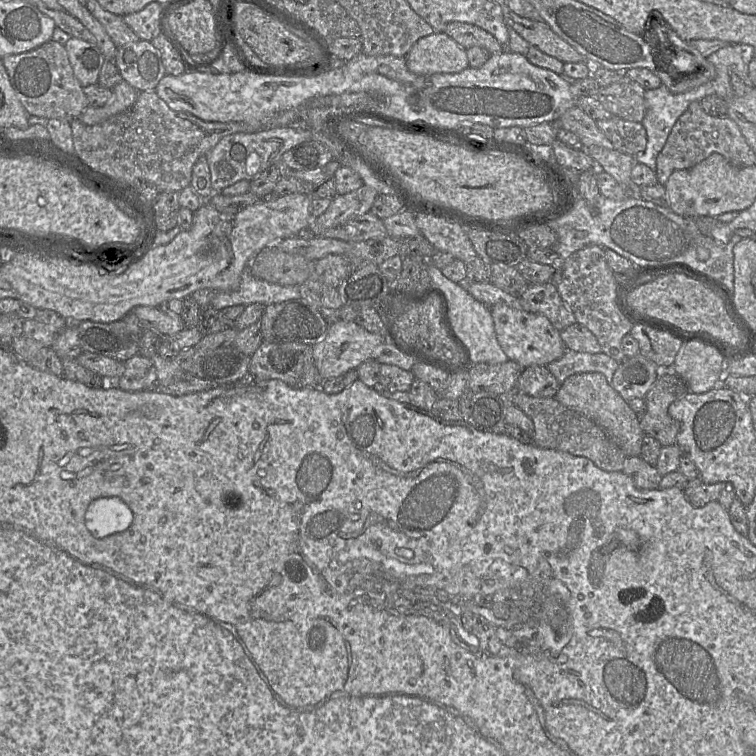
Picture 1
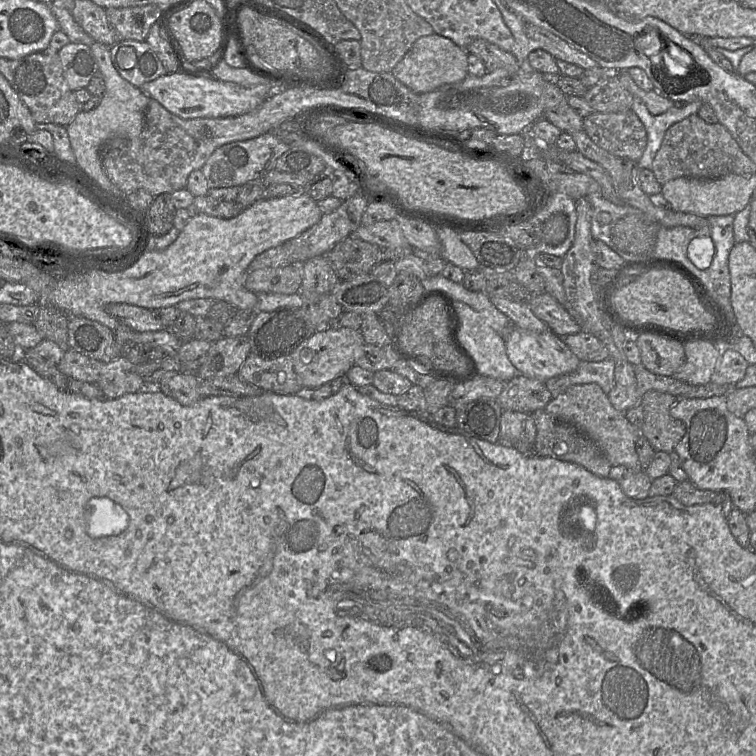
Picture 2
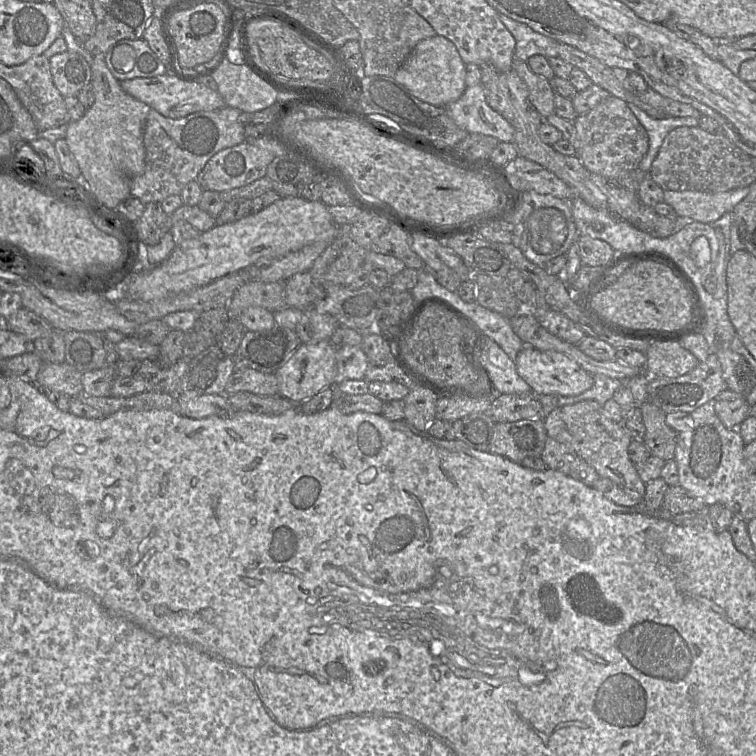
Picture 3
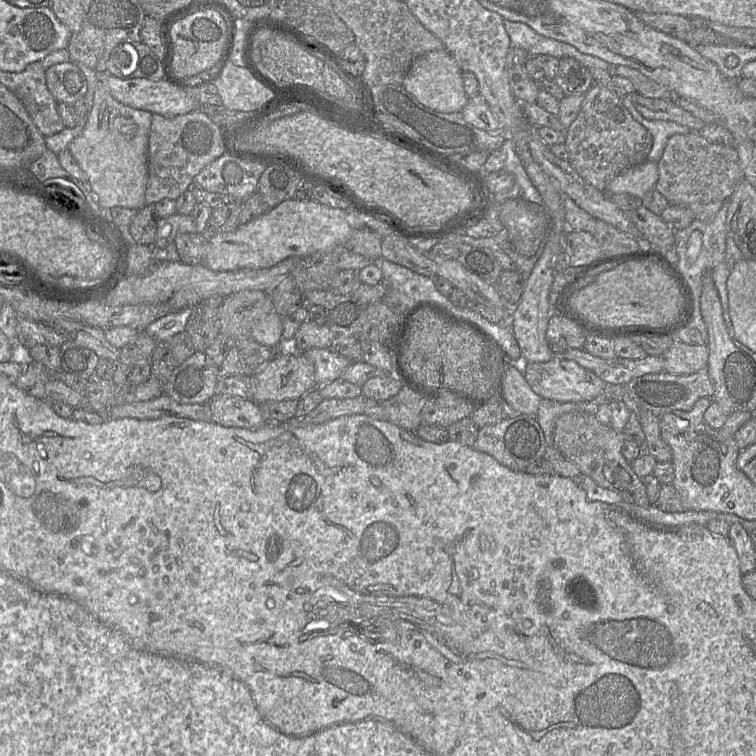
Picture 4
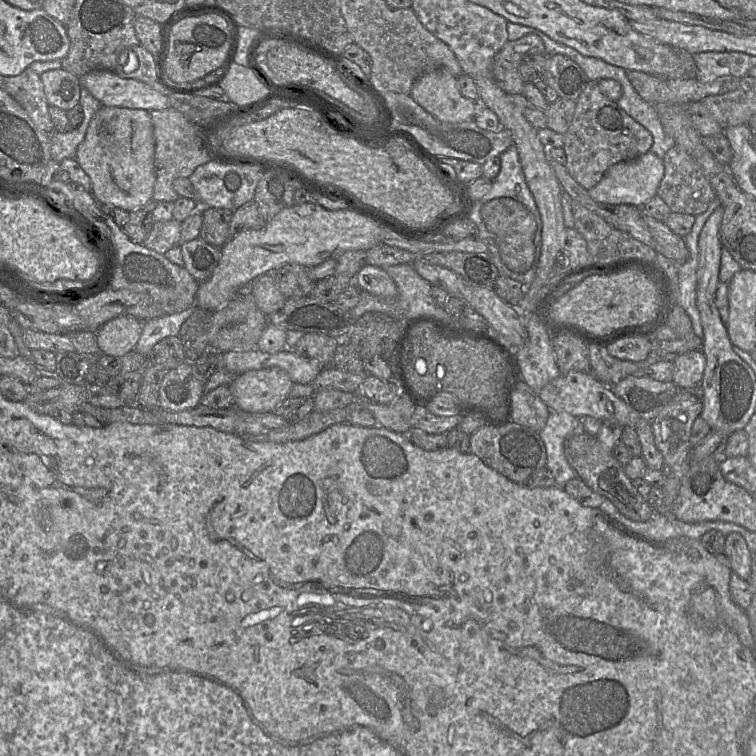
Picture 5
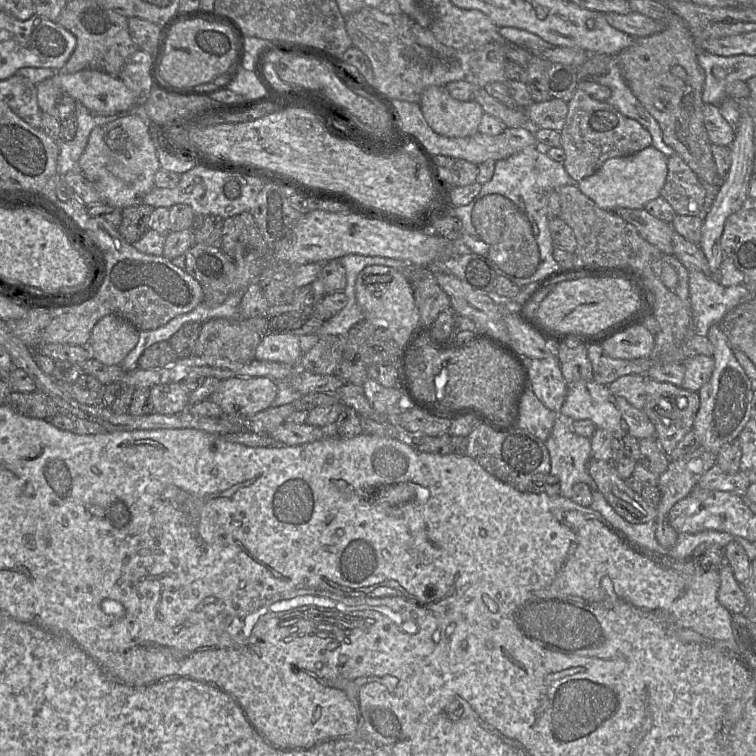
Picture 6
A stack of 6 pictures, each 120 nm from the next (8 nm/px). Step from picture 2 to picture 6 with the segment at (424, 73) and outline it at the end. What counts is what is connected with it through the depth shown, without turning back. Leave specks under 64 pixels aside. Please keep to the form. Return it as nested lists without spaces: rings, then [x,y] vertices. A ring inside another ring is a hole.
[[[445,86],[426,88],[419,105],[427,124],[436,133],[450,138],[463,138],[477,133],[484,114],[479,103],[456,100]]]

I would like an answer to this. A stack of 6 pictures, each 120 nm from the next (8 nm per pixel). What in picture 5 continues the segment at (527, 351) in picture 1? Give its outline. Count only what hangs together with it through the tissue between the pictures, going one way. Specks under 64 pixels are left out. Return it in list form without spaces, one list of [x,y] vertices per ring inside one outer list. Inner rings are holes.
[[[574,371],[561,374],[546,384],[538,395],[550,410],[567,412],[577,418],[590,416],[602,421],[615,420],[623,428],[626,426],[635,428],[636,419],[632,409],[614,394],[611,386],[602,383],[591,372]]]

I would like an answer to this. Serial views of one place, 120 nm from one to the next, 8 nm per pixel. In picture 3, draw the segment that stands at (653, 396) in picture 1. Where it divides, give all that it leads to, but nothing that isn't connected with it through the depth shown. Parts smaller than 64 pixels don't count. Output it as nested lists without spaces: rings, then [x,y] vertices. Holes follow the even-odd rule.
[[[649,401],[641,404],[640,410],[645,424],[643,441],[650,455],[664,461],[674,459],[677,434],[666,424],[666,413]]]

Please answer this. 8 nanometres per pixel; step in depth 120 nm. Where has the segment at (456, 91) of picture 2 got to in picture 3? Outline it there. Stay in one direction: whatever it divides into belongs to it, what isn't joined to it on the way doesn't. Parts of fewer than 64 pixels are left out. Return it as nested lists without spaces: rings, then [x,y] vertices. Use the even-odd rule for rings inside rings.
[[[481,83],[467,87],[458,100],[445,106],[445,110],[468,133],[492,136],[500,142],[513,142],[514,128],[488,105]]]

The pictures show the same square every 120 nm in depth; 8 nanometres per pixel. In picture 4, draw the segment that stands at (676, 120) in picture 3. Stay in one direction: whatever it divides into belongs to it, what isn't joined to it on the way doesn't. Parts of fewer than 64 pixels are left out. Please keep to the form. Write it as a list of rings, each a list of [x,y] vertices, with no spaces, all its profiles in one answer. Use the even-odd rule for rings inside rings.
[[[625,95],[622,97],[625,108],[632,117],[644,126],[652,136],[652,148],[648,154],[647,160],[657,163],[664,152],[668,139],[675,134],[687,134],[691,130],[674,121],[650,120],[645,118],[635,107],[634,103]]]

